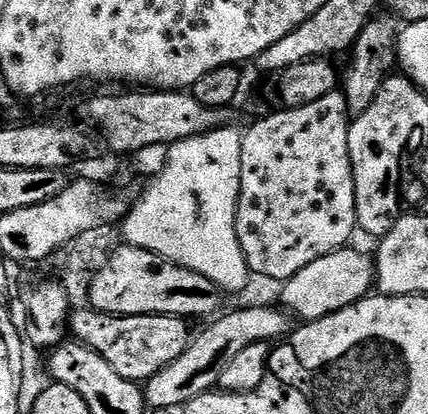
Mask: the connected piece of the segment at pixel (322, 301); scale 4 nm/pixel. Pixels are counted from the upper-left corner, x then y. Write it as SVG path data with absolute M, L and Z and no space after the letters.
M347 247L332 251L324 255L324 259L316 259L316 263L308 263L308 267L296 271L296 275L281 282L283 301L281 304L291 314L294 312L296 316L302 317L298 319L308 322L324 319L364 297L371 296L376 285L375 258L354 248Z

